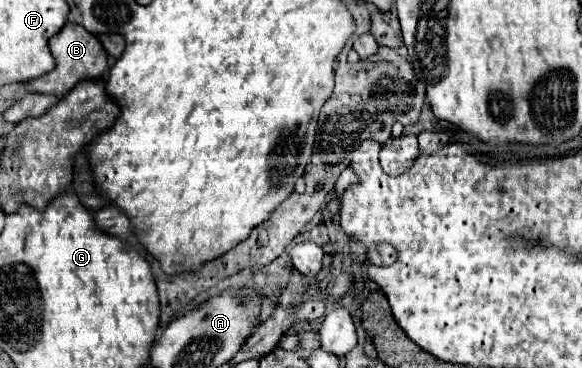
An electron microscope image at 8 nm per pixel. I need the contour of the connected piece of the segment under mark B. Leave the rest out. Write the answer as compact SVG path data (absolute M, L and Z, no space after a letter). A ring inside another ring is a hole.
M67 23L55 37L51 37L49 47L51 47L51 53L53 53L53 57L57 61L57 67L53 71L49 71L47 75L25 83L25 87L29 91L35 91L35 93L51 93L51 95L63 97L65 93L69 93L83 79L91 79L91 81L103 79L105 77L105 71L109 69L109 55L103 49L99 37L93 35L93 33L89 33L87 29L83 29L81 25Z

